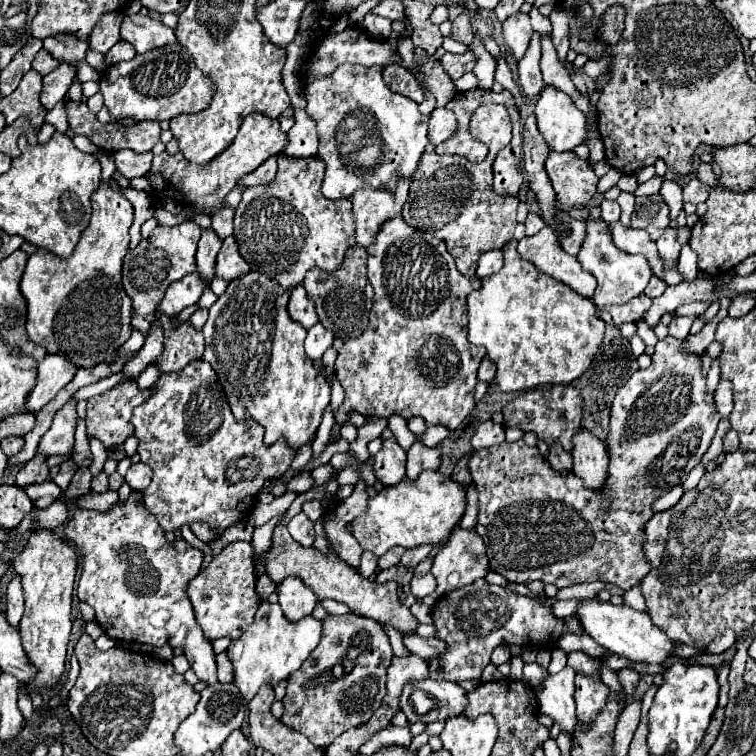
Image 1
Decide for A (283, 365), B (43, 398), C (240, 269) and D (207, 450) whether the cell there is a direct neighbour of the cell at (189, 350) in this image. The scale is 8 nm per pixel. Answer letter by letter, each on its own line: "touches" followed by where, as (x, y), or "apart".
A: touches (204, 343)
B: apart
C: apart
D: touches (183, 367)

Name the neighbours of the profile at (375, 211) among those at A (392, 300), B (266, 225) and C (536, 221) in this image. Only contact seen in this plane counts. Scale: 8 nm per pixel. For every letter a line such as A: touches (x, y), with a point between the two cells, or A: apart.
A: touches (381, 228)
B: touches (352, 220)
C: apart

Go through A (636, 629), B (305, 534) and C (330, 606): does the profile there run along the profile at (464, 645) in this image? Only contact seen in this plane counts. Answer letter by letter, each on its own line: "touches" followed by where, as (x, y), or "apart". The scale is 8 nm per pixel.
A: touches (580, 623)
B: apart
C: apart

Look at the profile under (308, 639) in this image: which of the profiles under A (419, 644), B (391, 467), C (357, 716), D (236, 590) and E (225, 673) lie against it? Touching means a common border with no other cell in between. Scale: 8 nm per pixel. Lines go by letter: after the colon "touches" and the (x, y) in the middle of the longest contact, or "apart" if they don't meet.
A: apart
B: apart
C: touches (309, 653)
D: touches (250, 624)
E: touches (231, 664)

